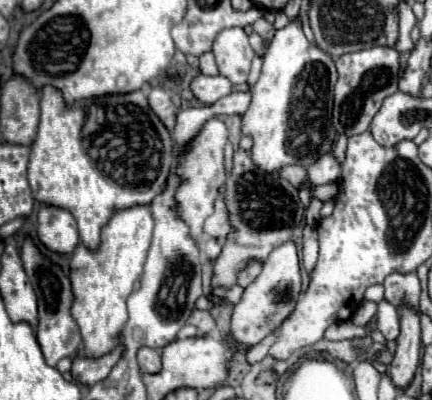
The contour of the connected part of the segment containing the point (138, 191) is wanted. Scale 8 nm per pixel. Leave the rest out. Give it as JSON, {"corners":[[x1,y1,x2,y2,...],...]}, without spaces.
{"corners":[[45,85,41,91,41,121,29,155,29,185,37,201,71,211,79,227,81,243,89,249,97,249,99,231,117,209,151,203,153,197,163,191,163,185,175,165,171,149,171,133,151,111,143,91,91,97,67,105,61,91]]}

